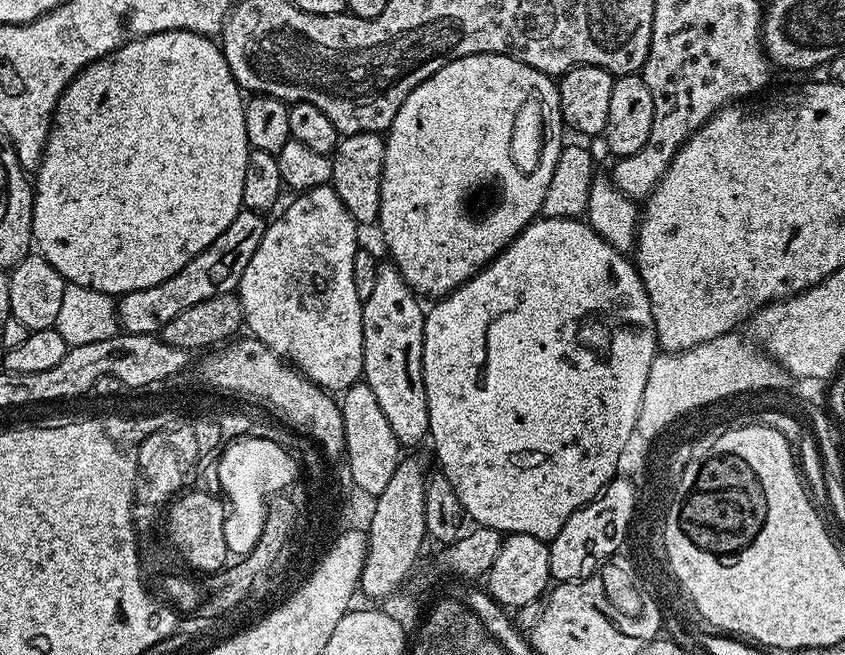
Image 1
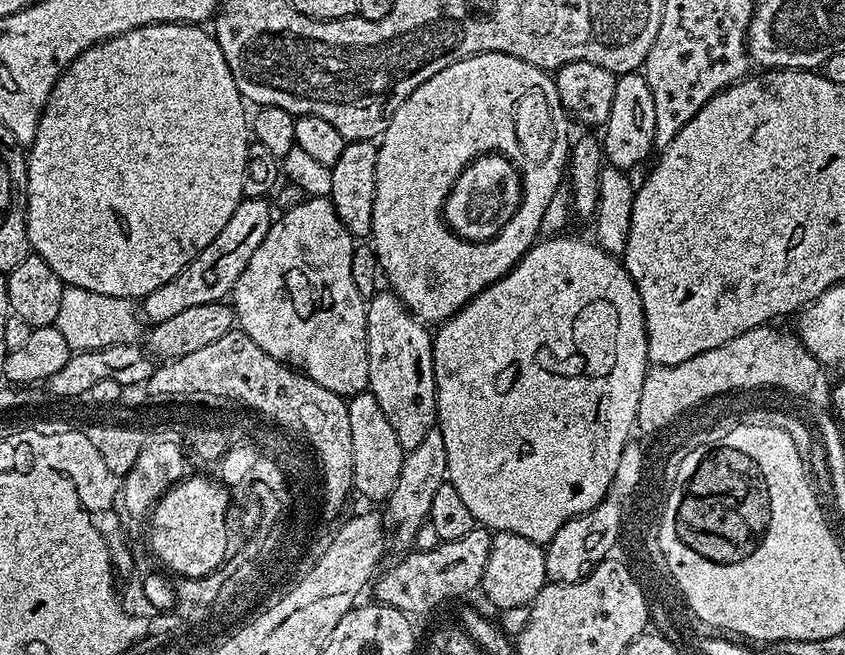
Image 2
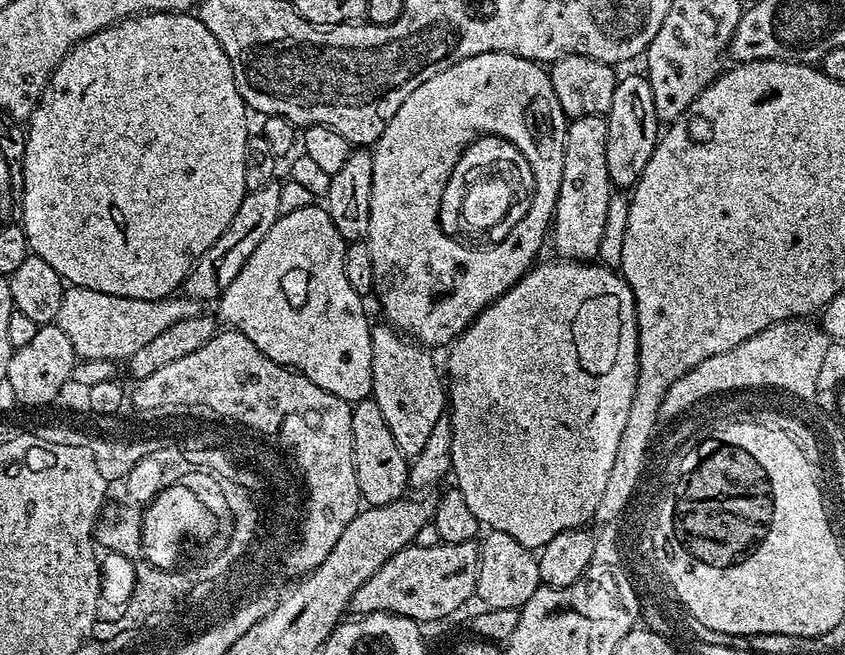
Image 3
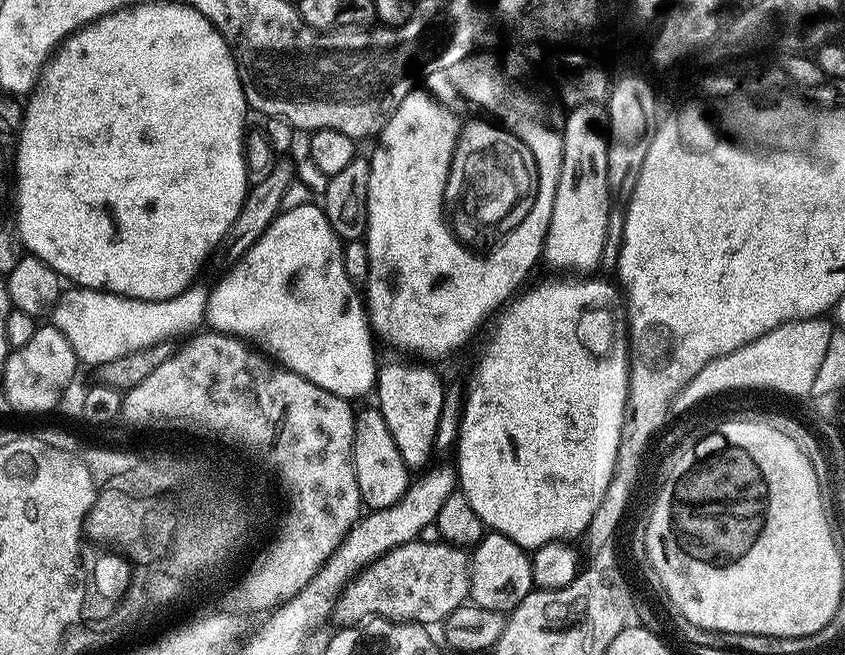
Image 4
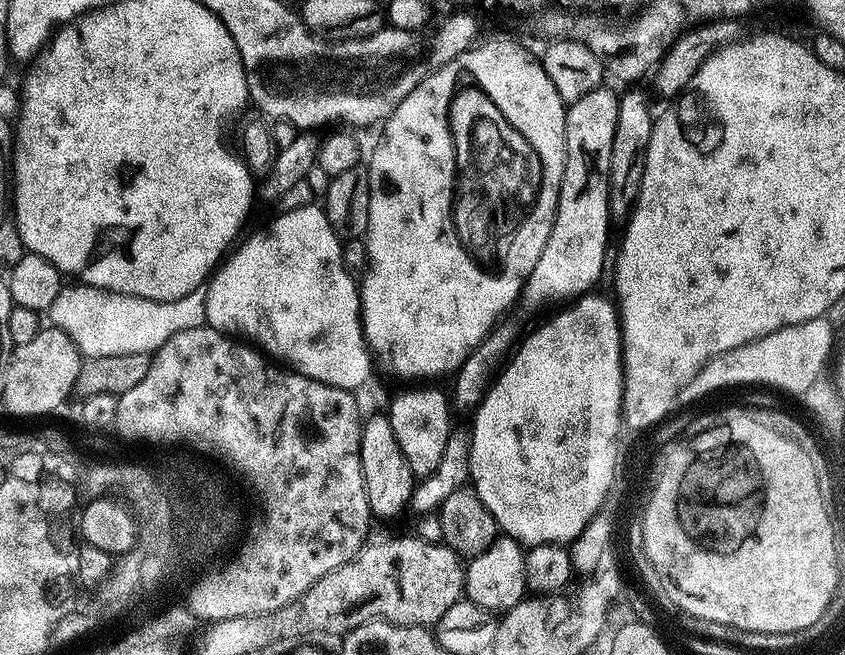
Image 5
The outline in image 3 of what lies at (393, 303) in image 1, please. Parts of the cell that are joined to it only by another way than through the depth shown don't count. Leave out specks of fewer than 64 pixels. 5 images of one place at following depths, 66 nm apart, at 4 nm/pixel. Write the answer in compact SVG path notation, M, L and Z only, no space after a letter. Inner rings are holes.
M373 323L372 329L372 396L378 410L382 410L382 418L386 418L386 426L390 426L390 434L394 434L394 442L398 442L398 450L406 457L413 458L421 453L434 424L440 415L446 412L446 384L440 381L440 372L432 361L432 356L425 345L401 334L387 323Z

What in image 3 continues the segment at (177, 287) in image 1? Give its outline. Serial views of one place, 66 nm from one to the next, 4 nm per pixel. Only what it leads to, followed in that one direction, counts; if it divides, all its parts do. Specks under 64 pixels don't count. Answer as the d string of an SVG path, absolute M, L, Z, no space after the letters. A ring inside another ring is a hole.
M273 182L266 186L258 186L258 190L253 192L245 191L242 206L238 206L238 214L234 214L234 218L230 218L230 226L226 226L226 230L222 230L218 242L214 242L214 246L210 246L210 250L201 254L192 273L184 279L183 295L190 300L207 302L207 300L215 301L223 294L226 286L238 276L242 266L246 266L250 254L254 254L254 250L258 250L258 242L262 242L262 238L266 238L266 234L270 234L270 226L274 226L274 222L282 215L278 184Z

